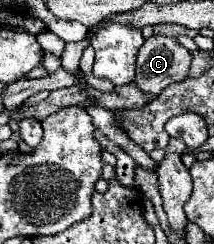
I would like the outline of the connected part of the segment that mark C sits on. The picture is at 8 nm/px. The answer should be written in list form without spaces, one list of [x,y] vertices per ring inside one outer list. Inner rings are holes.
[[[151,36],[137,54],[135,84],[145,96],[159,96],[169,84],[187,78],[191,66],[189,50],[169,36]]]

